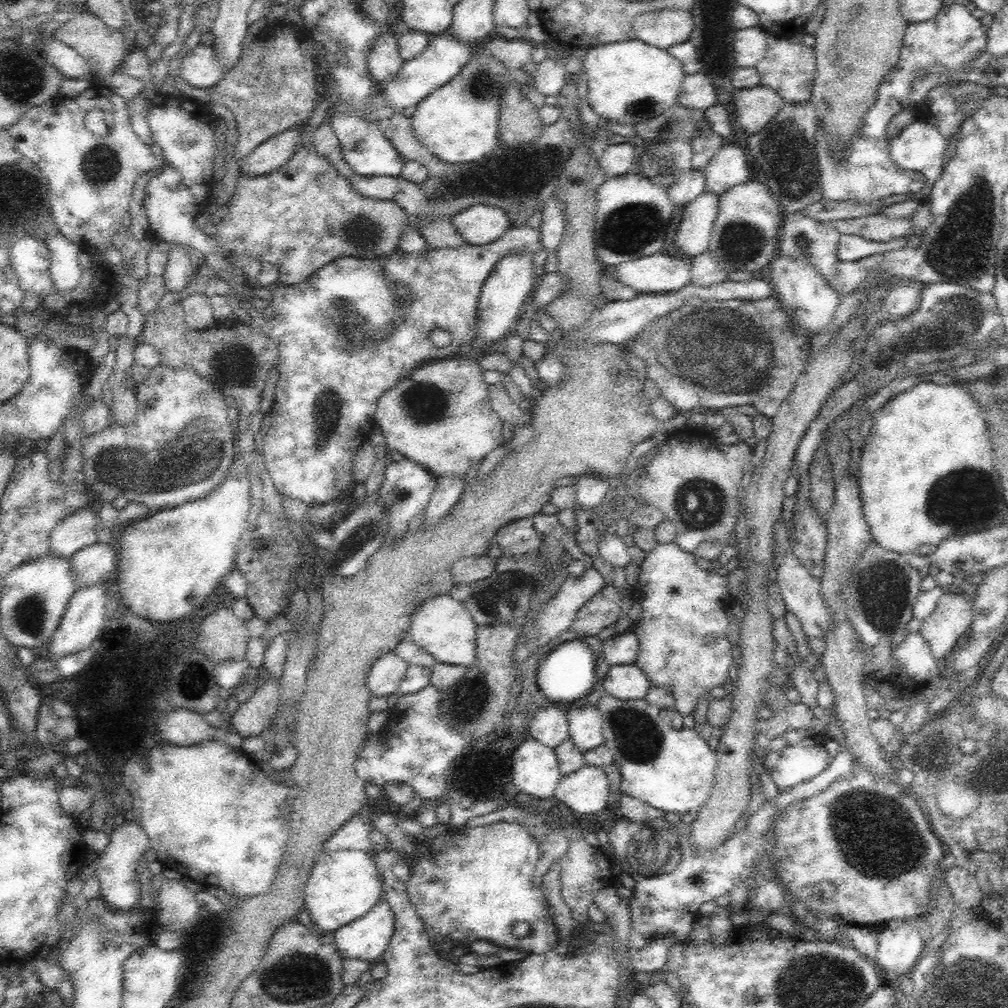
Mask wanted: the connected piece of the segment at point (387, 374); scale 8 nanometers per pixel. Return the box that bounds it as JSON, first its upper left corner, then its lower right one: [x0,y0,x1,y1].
[258,225,542,505]

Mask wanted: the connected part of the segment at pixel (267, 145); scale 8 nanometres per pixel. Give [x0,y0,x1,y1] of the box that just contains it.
[238,130,304,176]

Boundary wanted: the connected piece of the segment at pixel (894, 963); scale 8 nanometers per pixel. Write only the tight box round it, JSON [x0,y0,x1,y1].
[875,921,924,983]

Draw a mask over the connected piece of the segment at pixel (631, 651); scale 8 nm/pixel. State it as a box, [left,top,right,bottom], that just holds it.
[600,629,639,667]

